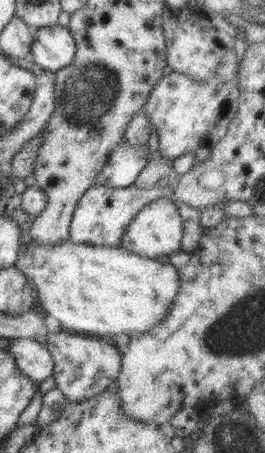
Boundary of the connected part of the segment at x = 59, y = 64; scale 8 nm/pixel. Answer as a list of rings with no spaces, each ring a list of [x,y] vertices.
[[[59,24],[37,27],[32,36],[31,56],[44,72],[60,70],[73,61],[77,46],[69,29]]]

